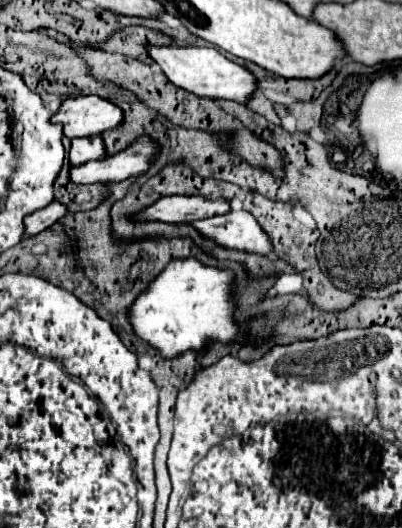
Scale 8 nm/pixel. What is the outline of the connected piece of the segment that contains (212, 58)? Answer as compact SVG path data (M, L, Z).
M149 47L149 55L159 63L163 73L175 87L203 99L229 99L247 103L257 89L257 79L249 69L229 61L213 47Z

